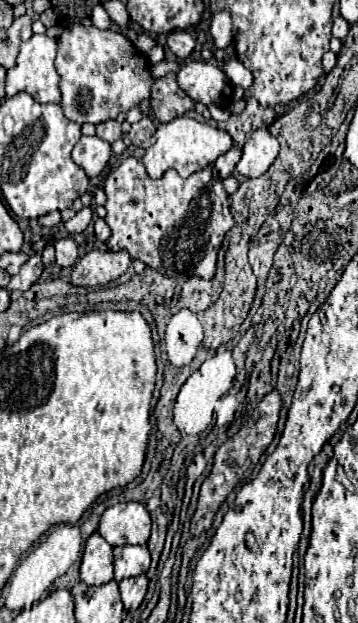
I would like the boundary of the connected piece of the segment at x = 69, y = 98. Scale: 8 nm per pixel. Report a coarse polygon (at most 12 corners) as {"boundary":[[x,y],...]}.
{"boundary":[[74,24],[58,38],[60,106],[114,120],[154,84],[120,32]]}

